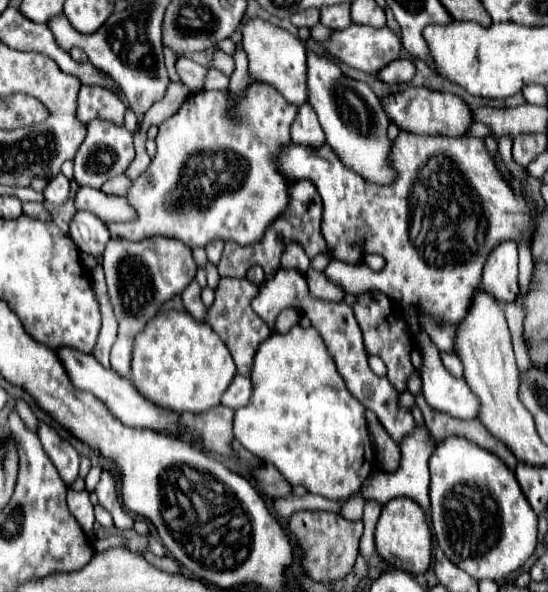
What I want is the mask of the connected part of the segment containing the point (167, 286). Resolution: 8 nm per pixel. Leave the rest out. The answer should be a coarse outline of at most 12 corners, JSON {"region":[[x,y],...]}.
{"region":[[110,239],[102,267],[118,319],[112,369],[196,275],[190,247]]}

